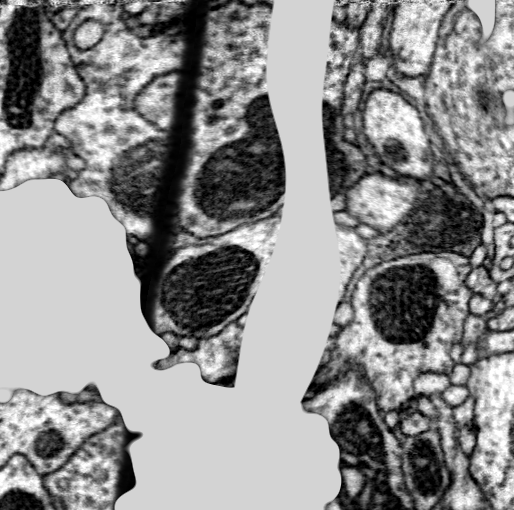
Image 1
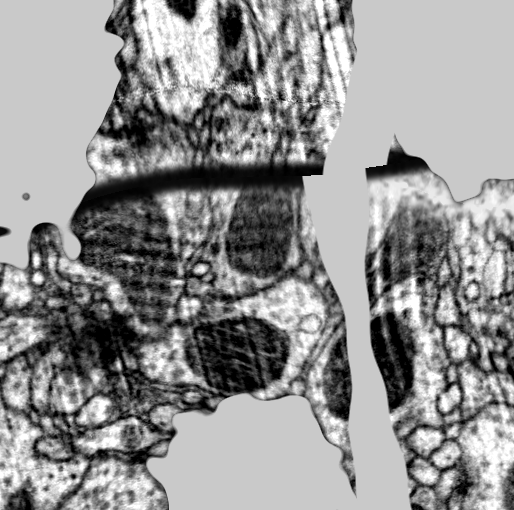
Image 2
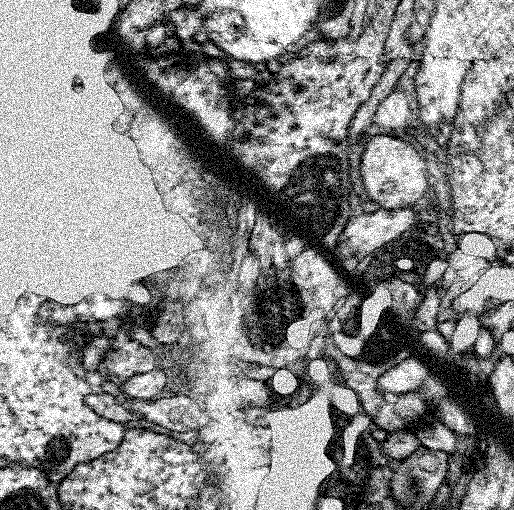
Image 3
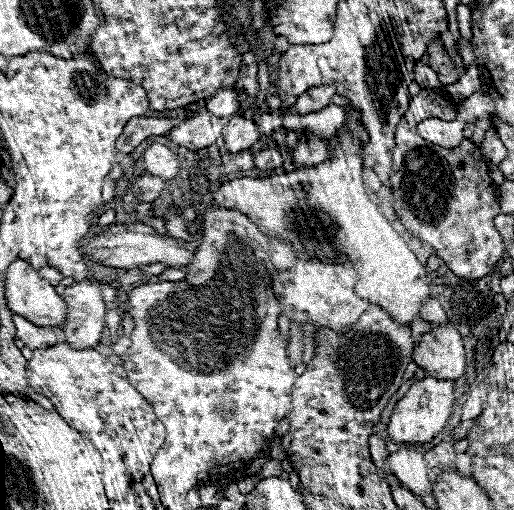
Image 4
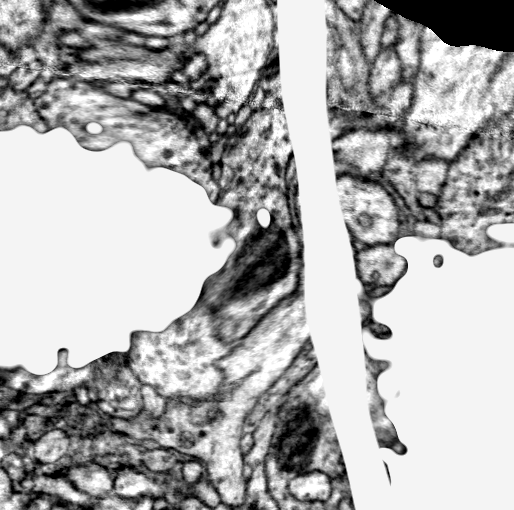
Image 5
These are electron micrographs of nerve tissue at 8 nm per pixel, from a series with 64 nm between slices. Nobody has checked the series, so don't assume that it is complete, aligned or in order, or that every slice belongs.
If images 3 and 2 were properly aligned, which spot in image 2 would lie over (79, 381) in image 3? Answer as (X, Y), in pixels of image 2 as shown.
(32, 420)

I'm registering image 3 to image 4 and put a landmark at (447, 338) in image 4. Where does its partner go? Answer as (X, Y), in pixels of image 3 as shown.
(385, 233)

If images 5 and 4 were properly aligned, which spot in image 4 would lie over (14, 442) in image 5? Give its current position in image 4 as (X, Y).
(125, 166)

